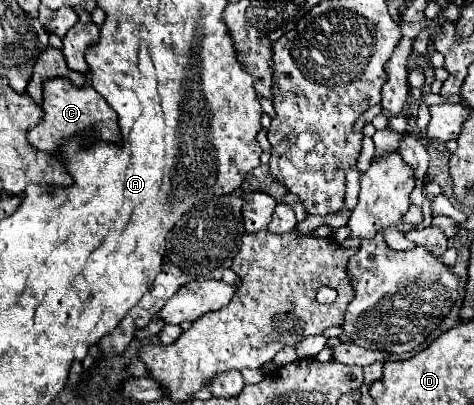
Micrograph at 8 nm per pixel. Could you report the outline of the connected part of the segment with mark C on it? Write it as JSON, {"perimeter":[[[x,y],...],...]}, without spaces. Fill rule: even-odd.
{"perimeter":[[[60,77],[50,79],[44,83],[44,105],[42,105],[42,109],[44,109],[44,117],[34,129],[30,129],[28,139],[36,149],[40,149],[40,151],[44,151],[56,159],[60,159],[60,147],[66,141],[70,141],[72,137],[82,137],[84,131],[94,129],[94,127],[96,127],[96,135],[90,137],[90,145],[94,141],[108,141],[108,143],[118,145],[118,147],[122,145],[116,113],[110,109],[106,99],[100,93],[96,93],[90,85],[86,85],[86,91],[84,91],[84,87],[82,89],[72,87],[68,79],[60,79]]]}

